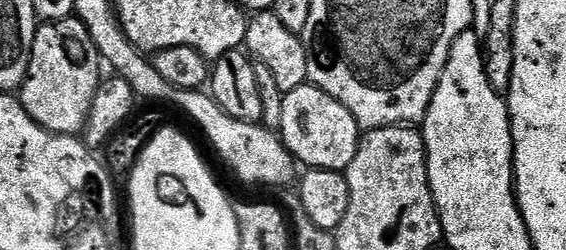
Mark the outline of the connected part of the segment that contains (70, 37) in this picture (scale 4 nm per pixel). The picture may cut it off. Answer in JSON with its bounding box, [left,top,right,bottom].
[17,18,101,136]

